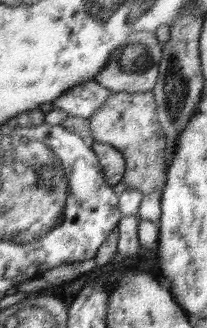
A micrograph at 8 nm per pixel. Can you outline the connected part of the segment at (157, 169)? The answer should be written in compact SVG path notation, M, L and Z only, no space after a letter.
M152 90L143 93L112 92L111 97L89 117L93 141L109 143L125 156L123 182L127 188L141 190L144 195L166 182L165 135L157 115L157 103Z

